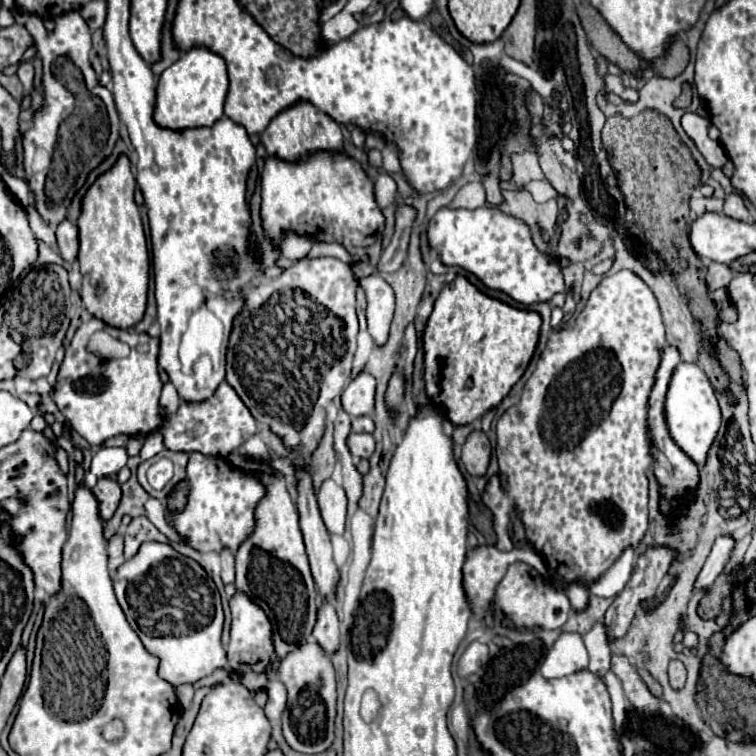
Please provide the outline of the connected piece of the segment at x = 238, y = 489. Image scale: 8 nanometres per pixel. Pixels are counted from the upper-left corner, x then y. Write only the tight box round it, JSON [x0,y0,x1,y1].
[167,452,265,552]

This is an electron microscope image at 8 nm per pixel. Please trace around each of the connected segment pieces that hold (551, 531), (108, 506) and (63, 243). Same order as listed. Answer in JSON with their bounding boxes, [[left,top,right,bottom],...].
[[481,270,665,584],[93,476,121,520],[57,220,79,262]]

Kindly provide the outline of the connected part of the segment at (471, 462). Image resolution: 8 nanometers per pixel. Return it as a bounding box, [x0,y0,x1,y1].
[461,430,491,476]

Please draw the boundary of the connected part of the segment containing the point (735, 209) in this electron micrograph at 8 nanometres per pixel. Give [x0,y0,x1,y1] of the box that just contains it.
[723,192,749,222]

